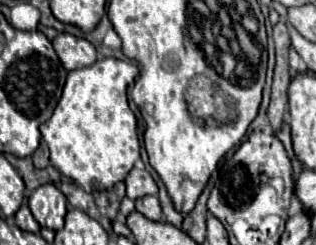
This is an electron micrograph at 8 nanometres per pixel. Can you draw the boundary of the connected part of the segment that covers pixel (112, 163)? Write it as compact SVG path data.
M105 57L105 59L95 61L89 67L69 71L61 101L57 103L51 119L45 121L39 129L43 135L43 141L47 143L47 147L51 151L51 165L55 169L59 169L65 177L73 179L87 193L111 189L115 183L119 183L127 177L127 173L133 169L135 161L139 159L137 119L127 103L127 87L137 73L139 73L139 69L133 63L121 61L115 57Z

